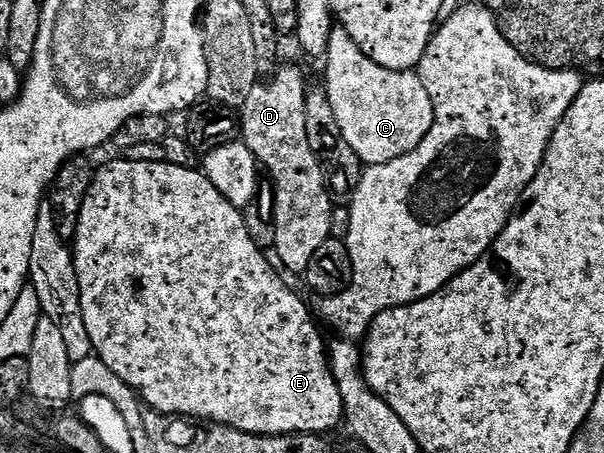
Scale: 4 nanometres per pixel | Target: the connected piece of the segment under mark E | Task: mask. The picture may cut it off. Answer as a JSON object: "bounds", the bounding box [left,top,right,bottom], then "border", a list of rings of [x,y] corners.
{"bounds":[73,156,344,435],"border":[[[119,156],[119,157],[117,157],[117,158],[119,158],[119,159],[117,159],[117,160],[116,160],[116,162],[111,162],[111,163],[109,163],[109,164],[108,164],[108,166],[103,166],[103,167],[101,167],[101,168],[99,168],[99,167],[98,167],[98,169],[96,169],[96,170],[95,170],[95,171],[94,171],[94,182],[93,182],[93,183],[92,183],[92,185],[91,185],[91,187],[90,187],[90,188],[89,188],[89,190],[88,190],[88,194],[87,194],[87,195],[86,195],[86,196],[85,196],[85,198],[84,198],[84,206],[83,206],[83,207],[82,207],[82,208],[81,208],[81,210],[80,210],[80,214],[79,214],[79,223],[78,223],[78,224],[77,224],[77,228],[76,228],[76,236],[75,236],[75,239],[74,239],[74,241],[73,241],[73,253],[74,253],[74,258],[75,258],[75,266],[76,266],[76,274],[77,274],[77,280],[78,280],[78,281],[79,281],[79,282],[80,282],[80,298],[81,298],[81,312],[83,312],[83,313],[84,313],[84,320],[85,320],[85,324],[86,324],[86,325],[87,325],[87,328],[88,328],[88,330],[89,330],[89,338],[90,338],[90,340],[91,340],[91,341],[92,341],[92,348],[93,348],[93,351],[94,351],[94,353],[95,353],[95,354],[96,354],[96,355],[97,355],[97,356],[98,356],[98,358],[100,358],[100,360],[102,360],[102,361],[103,361],[103,362],[104,362],[104,363],[105,363],[105,364],[109,364],[109,368],[113,368],[113,372],[117,372],[117,376],[121,376],[121,380],[125,380],[125,384],[129,384],[129,385],[130,385],[130,386],[131,386],[131,388],[132,388],[132,390],[134,390],[134,391],[135,391],[135,393],[136,393],[136,394],[138,394],[138,395],[139,395],[139,397],[140,397],[140,399],[142,399],[142,401],[143,401],[143,402],[144,402],[144,403],[146,403],[146,405],[147,405],[147,406],[148,406],[148,407],[150,407],[150,409],[153,409],[153,410],[159,410],[159,411],[161,411],[161,412],[162,412],[162,414],[167,414],[167,415],[170,415],[170,416],[186,416],[186,417],[187,417],[187,418],[188,418],[188,419],[191,419],[191,420],[202,420],[202,421],[203,421],[203,422],[219,422],[219,423],[221,423],[221,425],[222,425],[222,426],[232,426],[232,427],[233,427],[233,428],[237,428],[237,429],[238,429],[238,430],[240,430],[240,431],[241,431],[241,432],[245,432],[245,433],[246,433],[246,434],[322,434],[322,435],[326,435],[326,434],[327,434],[327,433],[328,433],[328,432],[331,432],[331,431],[327,431],[327,430],[331,430],[331,429],[333,429],[333,428],[334,428],[334,426],[335,426],[335,425],[337,425],[337,424],[338,424],[338,422],[339,422],[339,425],[340,425],[340,423],[342,423],[342,422],[343,422],[343,421],[344,421],[344,417],[343,417],[343,397],[342,397],[342,396],[341,396],[341,392],[340,392],[340,391],[339,391],[339,389],[338,389],[338,388],[337,388],[337,384],[336,384],[336,383],[335,383],[335,381],[334,381],[334,380],[333,380],[333,376],[332,376],[332,375],[331,375],[331,367],[330,367],[330,365],[329,365],[329,354],[328,354],[328,351],[327,351],[327,350],[326,350],[326,349],[325,349],[325,342],[324,342],[324,346],[323,346],[323,338],[322,338],[322,336],[321,336],[321,335],[319,335],[319,330],[318,330],[318,328],[317,328],[317,327],[315,327],[315,322],[314,322],[314,320],[313,320],[313,319],[311,319],[311,310],[310,310],[310,308],[309,308],[309,307],[307,307],[307,306],[306,306],[306,304],[305,304],[305,303],[303,303],[303,302],[302,302],[302,300],[301,300],[301,299],[299,299],[299,298],[298,298],[298,296],[297,296],[297,295],[295,295],[295,294],[294,294],[294,292],[293,292],[293,291],[291,291],[291,290],[290,290],[290,288],[289,288],[289,287],[287,287],[287,286],[286,286],[286,284],[285,284],[285,283],[283,283],[283,278],[282,278],[282,276],[281,276],[281,275],[279,275],[279,274],[278,274],[278,272],[277,272],[277,271],[275,271],[275,270],[274,270],[274,268],[273,268],[273,267],[271,267],[271,266],[270,266],[270,264],[269,264],[269,263],[267,263],[267,257],[268,257],[268,255],[267,255],[267,254],[266,254],[266,253],[264,253],[264,251],[262,251],[262,250],[260,250],[260,249],[259,249],[259,245],[258,245],[258,244],[257,244],[257,243],[256,243],[256,242],[255,242],[255,241],[254,241],[254,240],[253,240],[253,236],[249,236],[249,228],[248,228],[248,227],[247,227],[247,225],[246,225],[246,224],[245,224],[245,220],[244,220],[244,219],[243,219],[243,211],[242,211],[242,210],[238,210],[238,208],[236,208],[236,206],[234,206],[234,205],[233,205],[233,204],[229,204],[229,200],[225,200],[225,196],[221,196],[221,192],[217,192],[217,188],[213,188],[213,184],[212,184],[212,183],[211,183],[211,181],[209,181],[209,179],[208,179],[208,178],[206,178],[206,177],[205,177],[205,176],[204,176],[204,174],[203,174],[203,171],[202,171],[202,169],[199,169],[199,168],[192,168],[192,167],[191,167],[191,166],[178,166],[178,165],[177,165],[177,164],[165,164],[165,163],[164,163],[164,162],[132,162],[132,161],[131,161],[131,159],[130,159],[130,158],[128,158],[128,157],[126,157],[126,156]]]}

